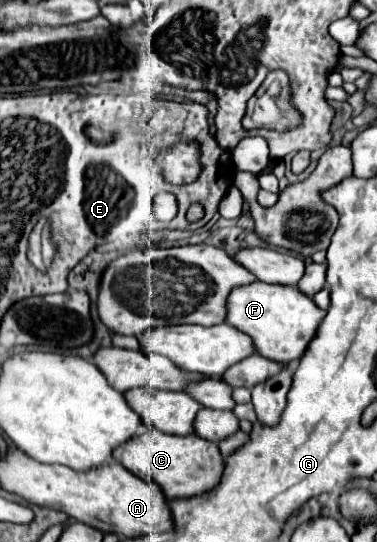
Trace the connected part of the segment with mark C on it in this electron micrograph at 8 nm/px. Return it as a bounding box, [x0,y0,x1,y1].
[114,429,224,499]

